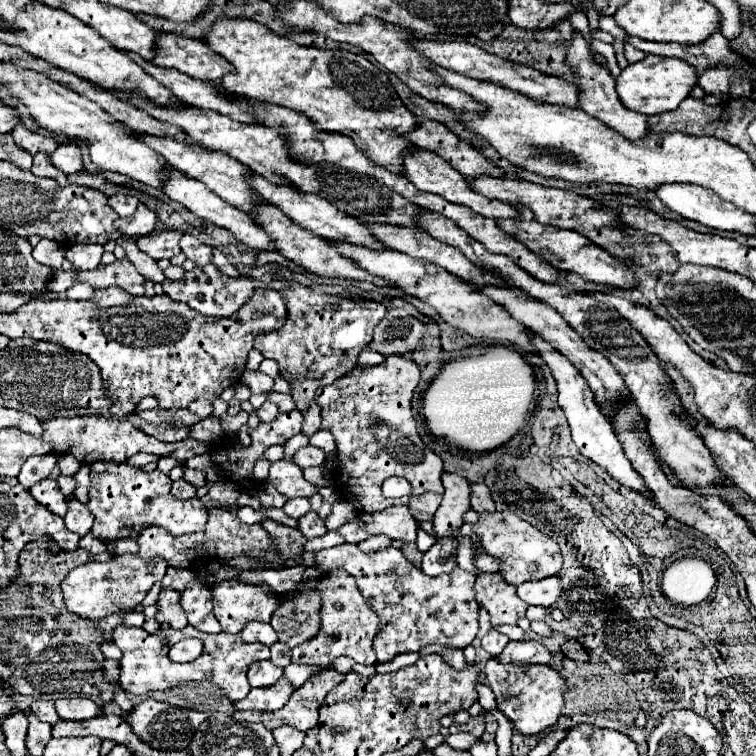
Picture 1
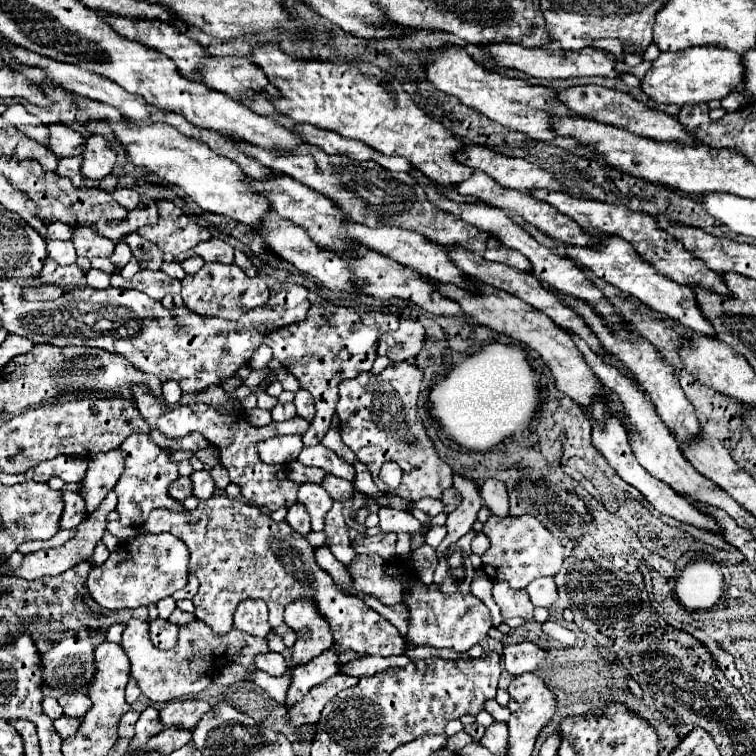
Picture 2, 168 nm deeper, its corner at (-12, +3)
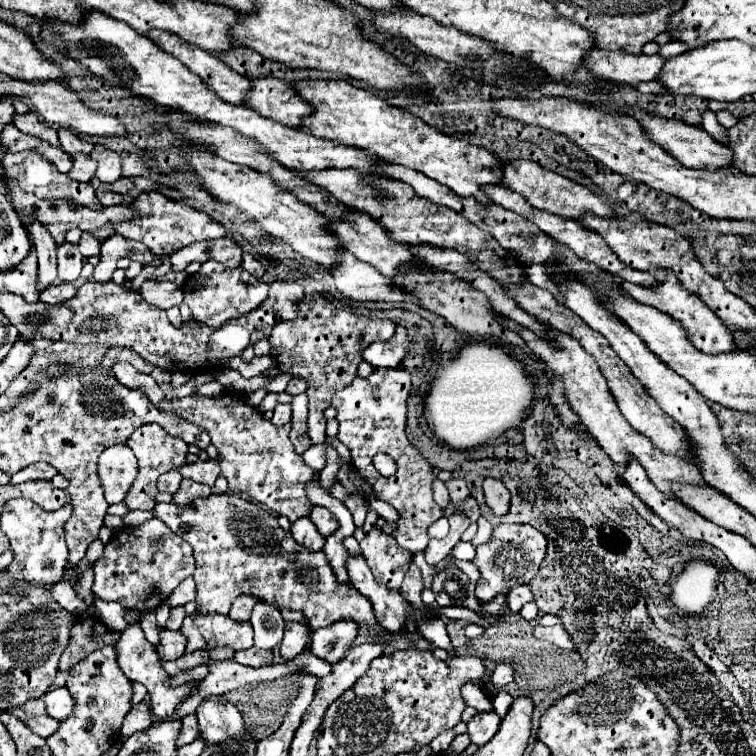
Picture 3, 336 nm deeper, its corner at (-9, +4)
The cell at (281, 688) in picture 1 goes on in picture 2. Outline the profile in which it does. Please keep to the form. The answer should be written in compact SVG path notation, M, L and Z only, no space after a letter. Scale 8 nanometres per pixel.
M334 649L324 651L320 657L314 657L306 665L298 665L292 671L290 687L286 691L286 703L284 707L292 707L318 683L326 681L328 677L338 673L338 653Z

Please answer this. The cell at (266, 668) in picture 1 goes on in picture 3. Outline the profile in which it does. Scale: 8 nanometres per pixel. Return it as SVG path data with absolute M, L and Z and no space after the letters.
M249 648L249 650L239 650L233 654L233 660L243 664L243 666L253 666L253 668L263 668L273 664L273 652L271 650L259 650L259 648Z

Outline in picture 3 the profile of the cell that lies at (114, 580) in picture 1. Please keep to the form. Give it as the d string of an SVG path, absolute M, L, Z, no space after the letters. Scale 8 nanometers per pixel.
M153 518L137 528L123 528L105 544L105 552L93 564L93 592L109 602L119 602L127 610L153 612L169 594L195 572L193 550L161 520Z

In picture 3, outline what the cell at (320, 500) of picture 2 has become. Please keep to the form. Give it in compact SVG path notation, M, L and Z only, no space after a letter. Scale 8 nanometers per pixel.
M315 506L313 512L311 512L311 522L317 526L319 534L321 536L331 536L337 528L339 528L339 520L327 510L327 508L321 508L321 506Z

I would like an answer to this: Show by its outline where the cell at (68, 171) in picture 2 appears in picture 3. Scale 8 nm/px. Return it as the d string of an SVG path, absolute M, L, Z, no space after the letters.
M77 154L77 156L73 156L73 168L71 168L69 176L79 182L89 182L95 176L95 170L97 170L97 162L91 156Z

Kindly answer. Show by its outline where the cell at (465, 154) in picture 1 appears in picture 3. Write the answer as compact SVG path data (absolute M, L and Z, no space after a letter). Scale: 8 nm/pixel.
M531 160L507 162L503 176L505 176L505 186L511 188L513 192L519 192L537 210L545 210L545 212L557 214L557 216L567 218L567 220L581 220L589 212L595 216L601 216L601 218L615 218L615 212L597 194L593 194L585 186L581 186L565 176L559 176L555 172L545 170L537 162L531 162Z

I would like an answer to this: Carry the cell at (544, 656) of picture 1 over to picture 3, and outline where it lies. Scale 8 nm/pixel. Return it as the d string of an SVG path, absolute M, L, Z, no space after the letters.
M499 664L493 670L489 682L483 686L483 692L487 694L487 698L493 698L499 688L503 688L505 684L511 684L511 682L513 682L513 668L509 664Z

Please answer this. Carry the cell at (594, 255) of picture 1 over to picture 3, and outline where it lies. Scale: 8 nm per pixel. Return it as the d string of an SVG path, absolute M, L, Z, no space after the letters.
M667 272L667 280L665 284L659 284L657 288L637 288L637 284L629 284L623 282L621 284L625 288L625 292L629 292L629 296L633 296L637 302L647 304L657 308L663 314L669 314L673 320L681 322L683 328L687 330L687 338L689 342L707 354L723 354L723 352L737 352L737 346L733 344L733 336L729 336L729 332L725 332L725 326L721 324L721 320L717 320L717 316L713 316L713 312L709 312L709 308L705 308L705 304L701 304L699 296L685 290L681 286L681 282L677 280L677 276L673 276L673 272Z

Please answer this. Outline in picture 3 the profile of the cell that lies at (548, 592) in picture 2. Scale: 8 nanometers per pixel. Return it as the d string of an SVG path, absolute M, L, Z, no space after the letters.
M525 584L525 586L517 586L517 588L511 588L507 594L507 606L511 612L519 612L523 604L531 602L533 600L533 594L531 594L531 588Z

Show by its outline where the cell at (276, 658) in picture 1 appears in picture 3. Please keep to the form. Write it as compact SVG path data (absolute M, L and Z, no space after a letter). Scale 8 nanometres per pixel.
M257 602L251 614L253 630L255 630L255 646L261 650L273 650L283 636L283 626L285 620L281 618L281 612L267 604L267 602Z

